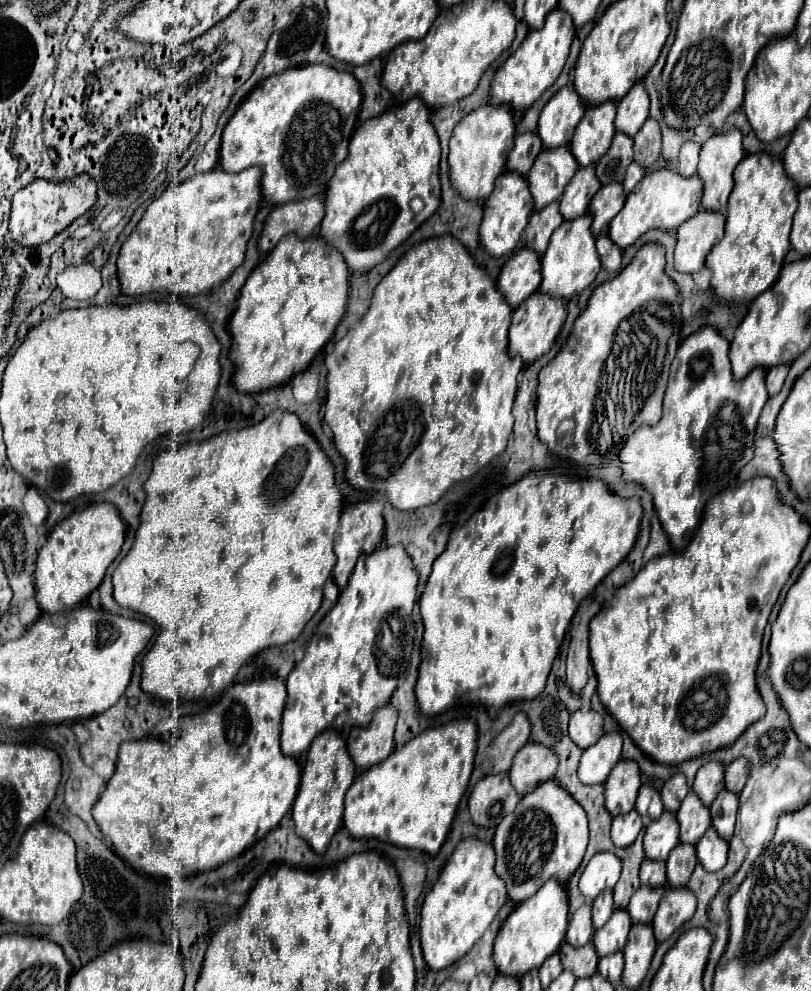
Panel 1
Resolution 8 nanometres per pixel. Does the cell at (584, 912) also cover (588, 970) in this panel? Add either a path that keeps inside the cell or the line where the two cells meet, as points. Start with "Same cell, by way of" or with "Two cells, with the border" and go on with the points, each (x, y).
Two cells, with the border (564, 942), (567, 942), (569, 945), (572, 945), (576, 948), (581, 948), (588, 942), (592, 942)

